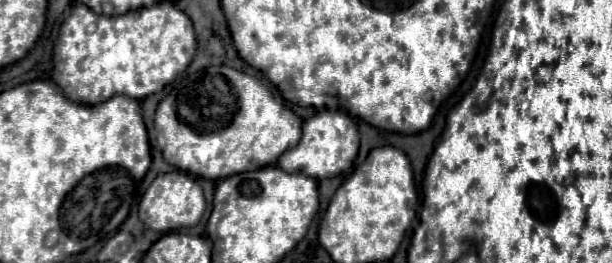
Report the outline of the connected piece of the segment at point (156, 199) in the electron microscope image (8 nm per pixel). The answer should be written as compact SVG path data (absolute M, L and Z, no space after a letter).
M181 171L159 175L145 191L139 203L139 219L153 231L173 231L181 227L193 227L199 223L203 211L205 211L205 197L201 185Z

